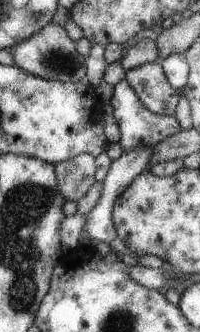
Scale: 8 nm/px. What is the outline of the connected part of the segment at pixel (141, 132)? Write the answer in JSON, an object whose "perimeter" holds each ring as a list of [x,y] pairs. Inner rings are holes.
{"perimeter":[[[124,79],[119,80],[113,86],[113,96],[110,104],[113,108],[113,117],[115,117],[115,122],[117,122],[117,127],[119,128],[120,137],[118,143],[121,152],[137,150],[137,148],[152,148],[152,146],[162,142],[166,137],[176,133],[177,128],[179,128],[174,115],[159,115],[149,111]]]}

